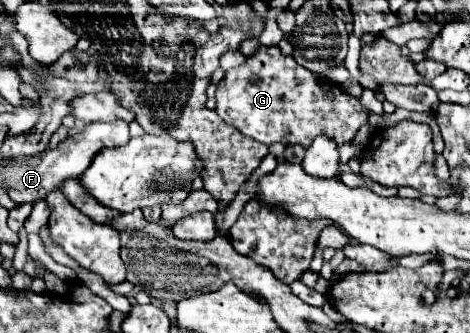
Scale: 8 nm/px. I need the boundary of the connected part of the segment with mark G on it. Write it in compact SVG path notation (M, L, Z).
M261 46L239 68L227 70L217 84L217 114L241 134L263 144L303 144L305 148L317 134L327 134L337 144L351 142L367 122L369 110L329 78L309 72L291 56L283 56L279 46Z

